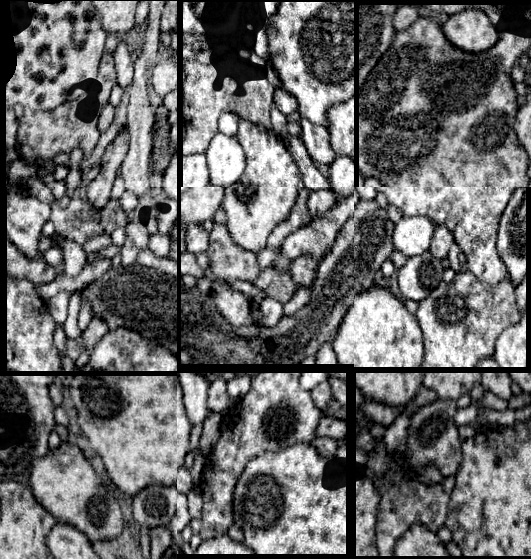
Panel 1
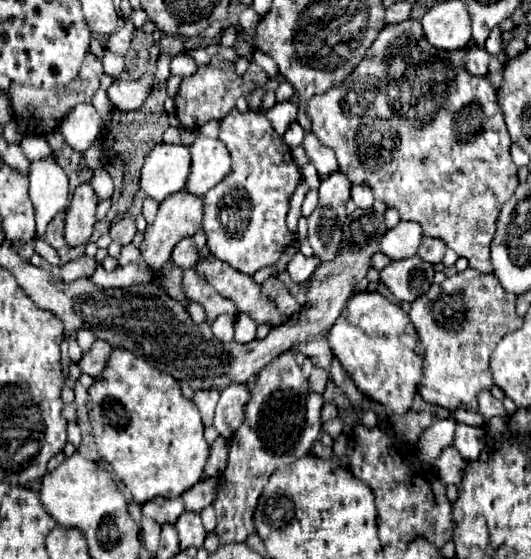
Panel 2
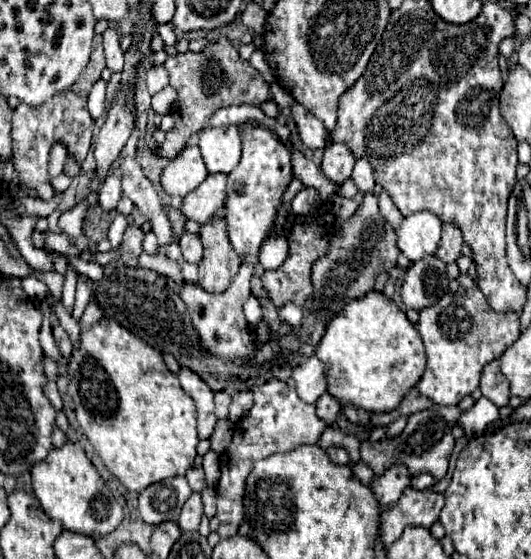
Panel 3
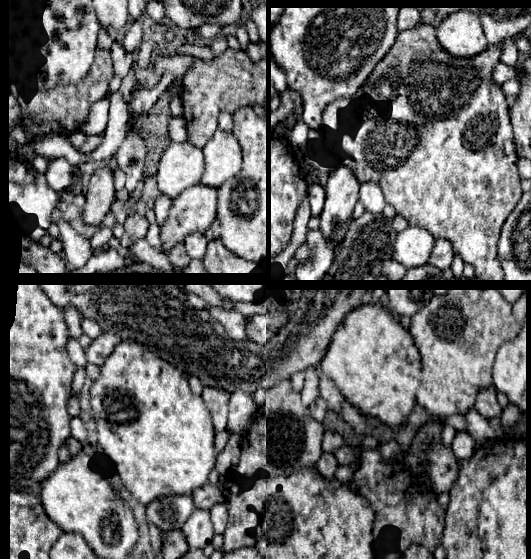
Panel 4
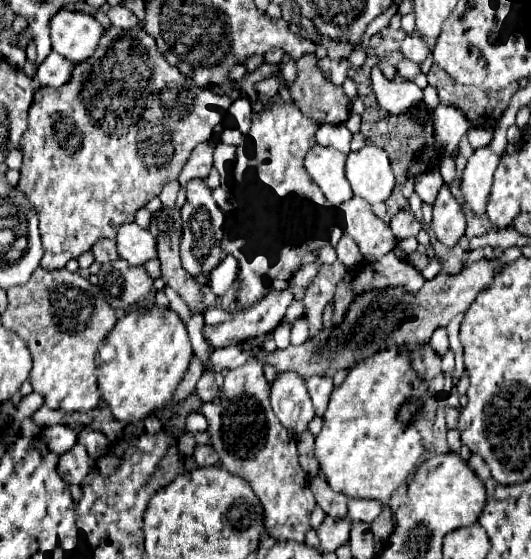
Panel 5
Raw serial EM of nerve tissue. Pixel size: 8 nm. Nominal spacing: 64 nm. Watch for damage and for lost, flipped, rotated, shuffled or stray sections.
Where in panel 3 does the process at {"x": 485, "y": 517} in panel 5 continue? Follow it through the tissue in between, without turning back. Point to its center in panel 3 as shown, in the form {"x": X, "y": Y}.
{"x": 28, "y": 543}

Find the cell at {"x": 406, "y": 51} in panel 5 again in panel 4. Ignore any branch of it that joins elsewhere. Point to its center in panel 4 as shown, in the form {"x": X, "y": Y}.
{"x": 132, "y": 41}

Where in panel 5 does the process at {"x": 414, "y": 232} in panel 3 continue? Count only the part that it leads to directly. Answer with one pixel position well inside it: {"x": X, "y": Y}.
{"x": 135, "y": 246}

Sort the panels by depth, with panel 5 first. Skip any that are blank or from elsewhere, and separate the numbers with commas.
5, 2, 4, 1, 3

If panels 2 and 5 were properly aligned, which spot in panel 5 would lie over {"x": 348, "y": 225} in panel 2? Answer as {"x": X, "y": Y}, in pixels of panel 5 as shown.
{"x": 181, "y": 223}

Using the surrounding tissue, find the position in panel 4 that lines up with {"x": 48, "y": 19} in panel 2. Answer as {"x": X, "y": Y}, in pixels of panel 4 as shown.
{"x": 59, "y": 20}

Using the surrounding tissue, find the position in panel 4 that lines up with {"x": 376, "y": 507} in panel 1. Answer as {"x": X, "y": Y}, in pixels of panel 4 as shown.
{"x": 374, "y": 526}

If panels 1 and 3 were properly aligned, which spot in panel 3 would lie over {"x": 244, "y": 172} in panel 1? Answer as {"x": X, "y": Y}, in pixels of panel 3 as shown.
{"x": 235, "y": 165}

